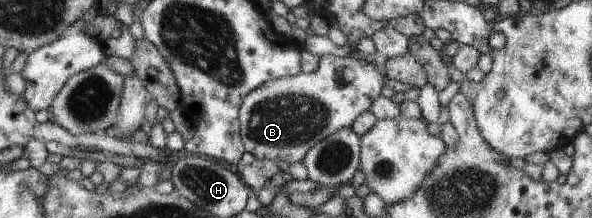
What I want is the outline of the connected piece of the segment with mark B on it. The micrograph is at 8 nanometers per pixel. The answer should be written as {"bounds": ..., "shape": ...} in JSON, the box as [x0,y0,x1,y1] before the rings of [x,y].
{"bounds":[237,54,384,164],"shape":[[[327,54],[319,57],[314,72],[299,71],[293,76],[263,82],[240,100],[237,122],[244,152],[249,152],[257,160],[283,160],[290,164],[301,161],[316,142],[327,138],[339,128],[349,127],[359,114],[368,110],[373,100],[380,96],[384,77],[377,71],[372,60]]]}

